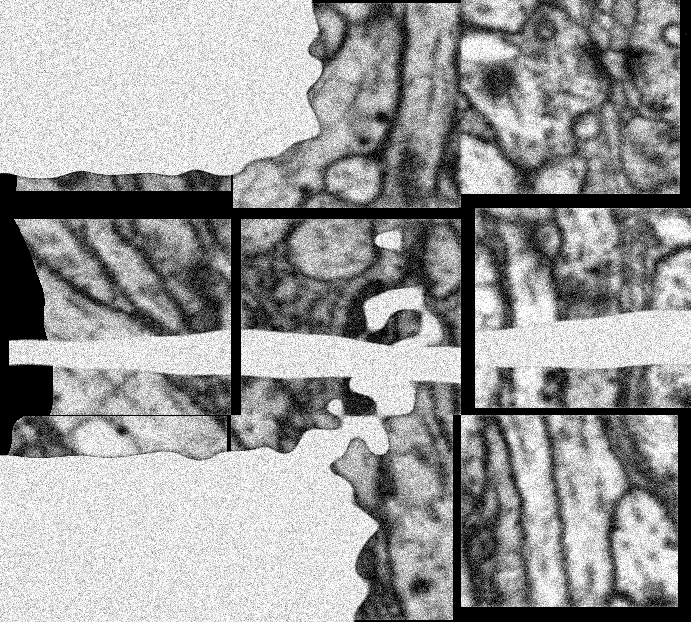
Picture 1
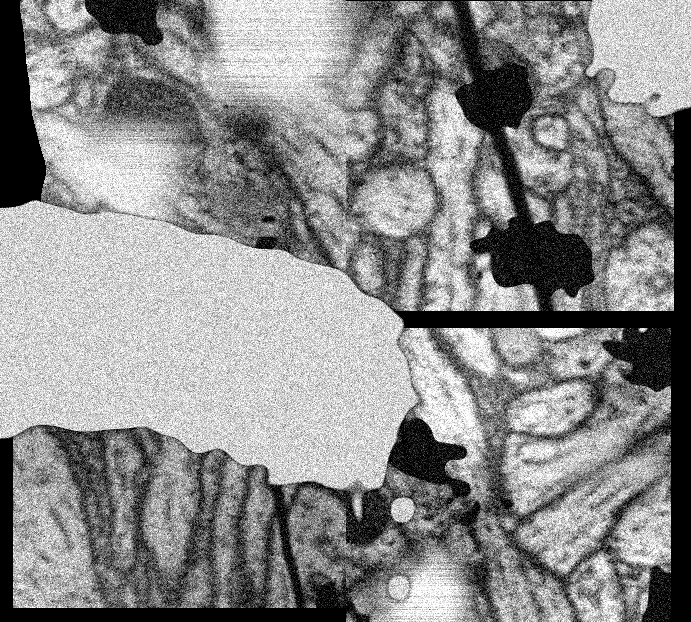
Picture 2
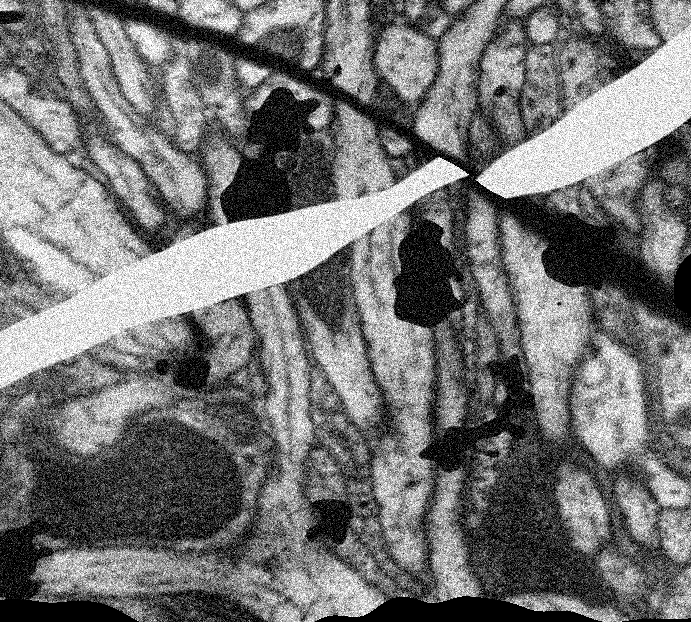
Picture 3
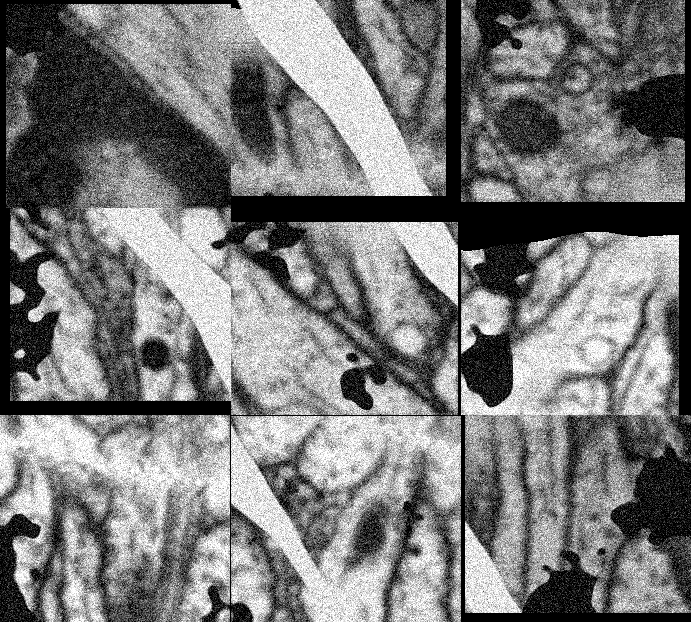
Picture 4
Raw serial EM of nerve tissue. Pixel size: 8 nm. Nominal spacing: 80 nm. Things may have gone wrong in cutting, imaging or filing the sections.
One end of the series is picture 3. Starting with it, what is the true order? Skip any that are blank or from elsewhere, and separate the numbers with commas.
3, 1, 4, 2

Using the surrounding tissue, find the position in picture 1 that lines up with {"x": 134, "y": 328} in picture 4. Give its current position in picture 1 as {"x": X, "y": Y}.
{"x": 394, "y": 562}

